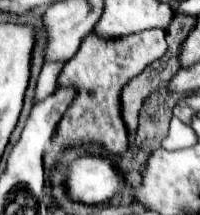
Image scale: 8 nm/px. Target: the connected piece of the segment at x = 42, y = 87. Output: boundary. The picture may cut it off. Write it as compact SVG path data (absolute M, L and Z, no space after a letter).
M63 62L59 64L45 64L41 74L39 74L39 80L37 80L37 88L35 88L35 94L33 94L33 104L37 104L39 100L45 100L51 92L55 92L55 82L57 82L57 76L63 68Z

